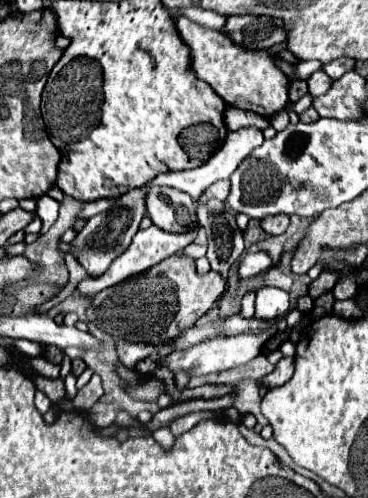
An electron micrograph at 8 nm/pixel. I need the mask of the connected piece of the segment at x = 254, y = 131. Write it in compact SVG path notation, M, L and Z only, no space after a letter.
M243 127L239 131L233 131L233 133L227 133L223 145L209 157L209 161L205 161L201 167L197 169L191 169L191 171L175 171L175 173L163 173L163 175L157 175L151 183L153 185L167 185L167 187L173 187L173 189L179 189L187 195L191 195L191 199L197 199L209 185L213 185L215 181L219 179L229 179L231 173L237 169L237 165L255 149L263 143L263 133L257 129L257 127Z

